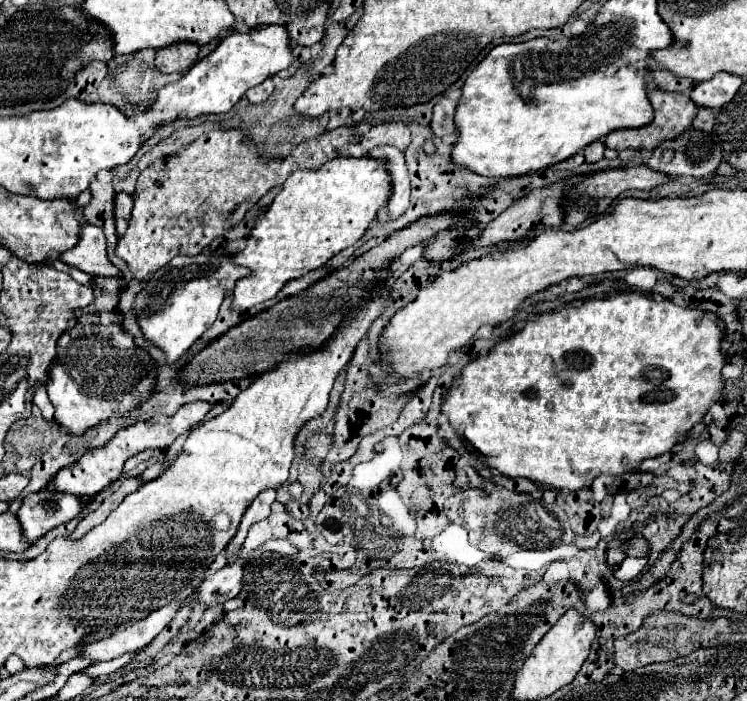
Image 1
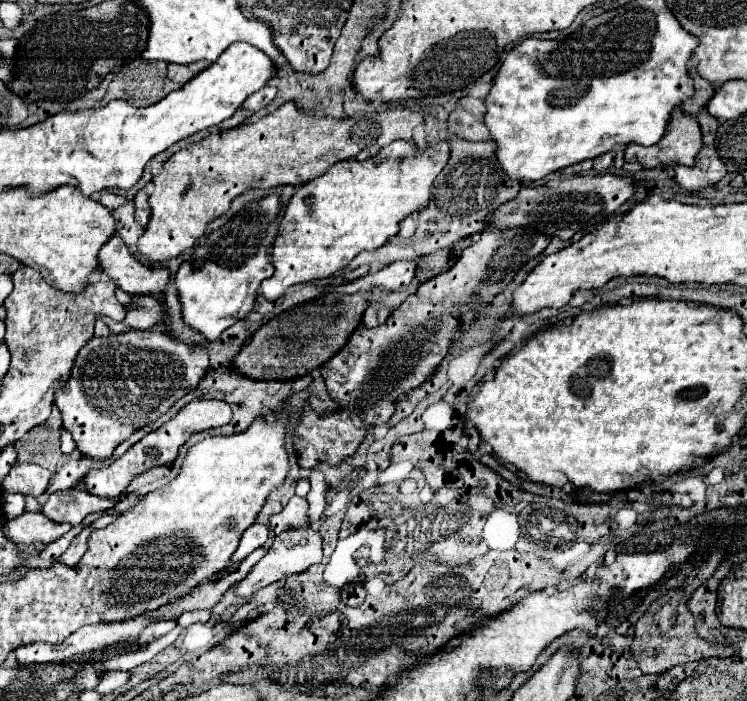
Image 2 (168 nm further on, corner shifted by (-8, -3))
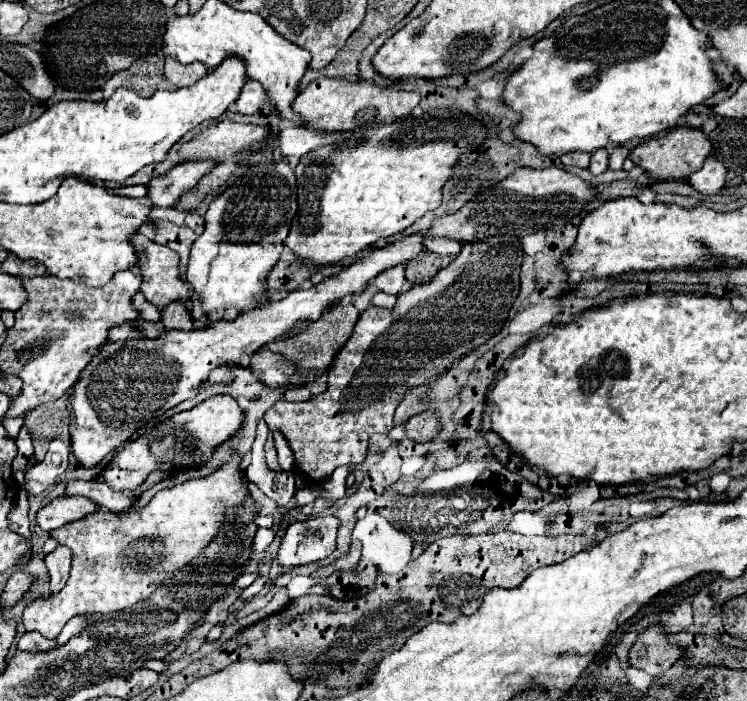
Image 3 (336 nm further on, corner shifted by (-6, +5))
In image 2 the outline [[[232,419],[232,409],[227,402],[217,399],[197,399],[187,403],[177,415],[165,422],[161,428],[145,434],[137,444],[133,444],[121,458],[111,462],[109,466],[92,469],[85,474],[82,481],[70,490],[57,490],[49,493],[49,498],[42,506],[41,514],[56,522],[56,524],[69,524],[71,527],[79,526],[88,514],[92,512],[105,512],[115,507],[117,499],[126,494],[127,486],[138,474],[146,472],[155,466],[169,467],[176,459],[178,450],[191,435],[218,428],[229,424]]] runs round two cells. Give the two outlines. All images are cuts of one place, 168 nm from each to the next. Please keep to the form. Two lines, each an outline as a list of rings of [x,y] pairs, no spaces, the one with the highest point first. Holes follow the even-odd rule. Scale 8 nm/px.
[[[197,399],[187,403],[177,415],[165,422],[161,428],[157,428],[154,432],[145,434],[137,444],[133,444],[121,458],[117,458],[111,462],[109,466],[98,469],[92,469],[82,478],[82,485],[87,489],[87,492],[100,496],[101,498],[118,499],[121,495],[126,494],[127,486],[131,483],[133,478],[138,474],[146,472],[155,466],[165,465],[169,467],[176,459],[178,450],[185,442],[187,442],[191,435],[218,428],[229,424],[232,419],[232,409],[227,402],[217,399]]]
[[[80,482],[70,490],[57,490],[53,494],[49,493],[49,498],[40,511],[56,524],[66,523],[71,527],[76,527],[92,512],[105,512],[113,509],[116,501],[116,499],[94,496],[87,492]]]

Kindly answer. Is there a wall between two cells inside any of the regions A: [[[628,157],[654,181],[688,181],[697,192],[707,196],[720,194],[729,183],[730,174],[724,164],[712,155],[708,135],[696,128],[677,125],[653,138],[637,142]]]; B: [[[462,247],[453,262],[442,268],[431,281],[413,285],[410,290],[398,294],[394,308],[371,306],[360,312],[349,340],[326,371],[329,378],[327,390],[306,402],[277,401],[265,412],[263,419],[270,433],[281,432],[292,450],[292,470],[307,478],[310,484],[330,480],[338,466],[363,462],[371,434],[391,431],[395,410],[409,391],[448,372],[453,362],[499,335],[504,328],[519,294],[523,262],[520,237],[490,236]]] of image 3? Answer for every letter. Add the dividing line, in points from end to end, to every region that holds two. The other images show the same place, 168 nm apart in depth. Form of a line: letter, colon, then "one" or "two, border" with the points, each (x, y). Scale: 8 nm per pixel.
A: two, border (711, 154), (702, 163), (702, 166), (688, 177), (688, 180)
B: one

